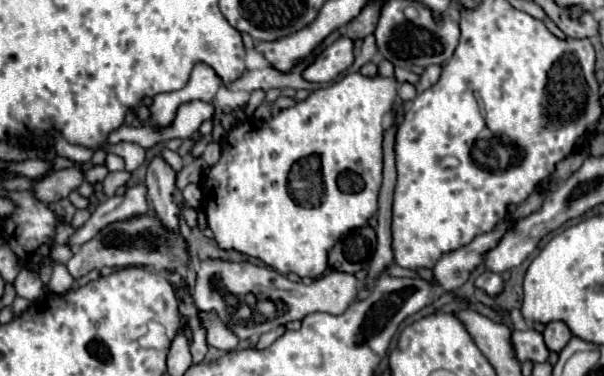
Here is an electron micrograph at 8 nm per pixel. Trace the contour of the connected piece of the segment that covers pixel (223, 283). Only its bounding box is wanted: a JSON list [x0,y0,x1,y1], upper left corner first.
[193,259,357,343]

